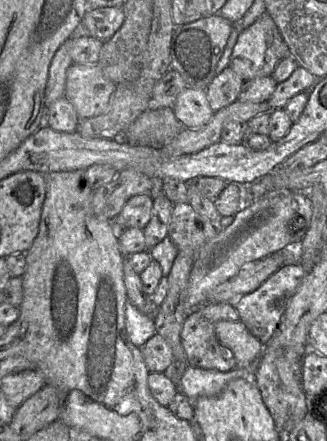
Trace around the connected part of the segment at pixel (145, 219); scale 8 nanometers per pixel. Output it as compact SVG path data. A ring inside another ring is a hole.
M149 193L132 196L123 206L114 224L118 230L132 227L144 230L150 221L152 207L153 198Z

